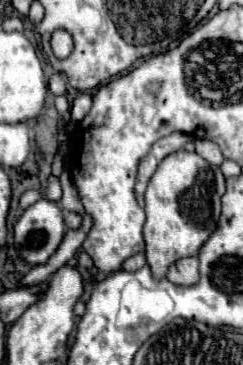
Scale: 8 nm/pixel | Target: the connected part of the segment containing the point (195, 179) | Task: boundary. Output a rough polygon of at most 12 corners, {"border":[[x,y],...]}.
{"border":[[197,152],[163,158],[145,192],[155,278],[217,228],[225,176]]}

